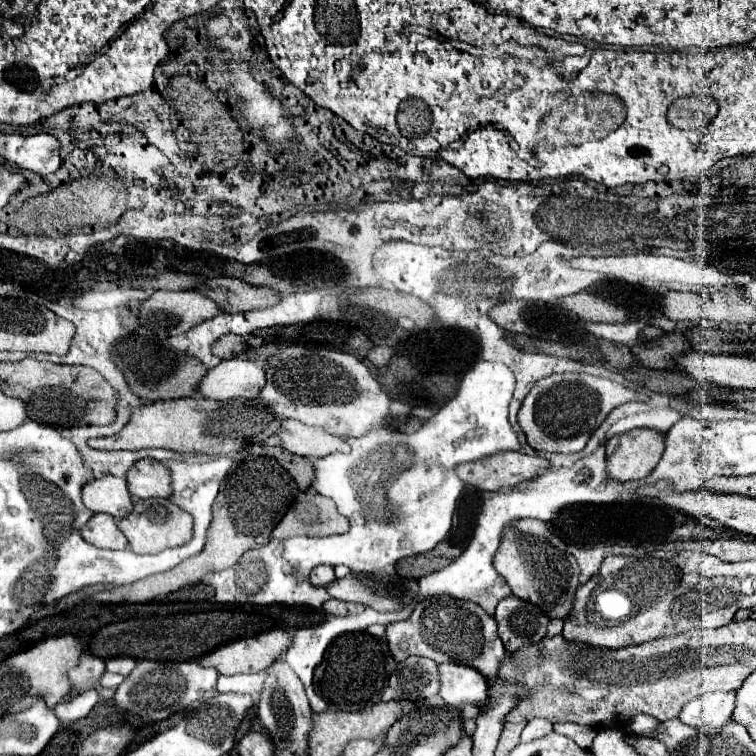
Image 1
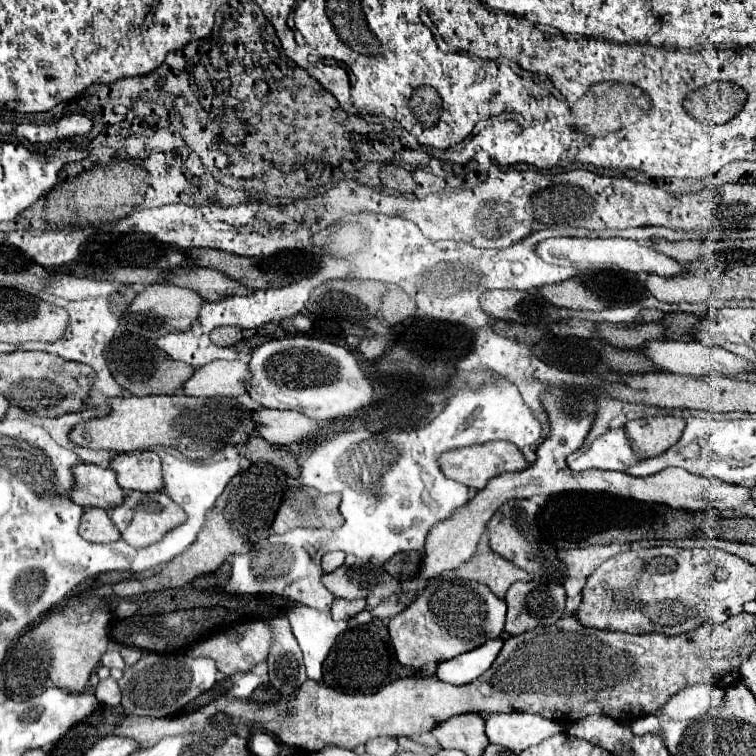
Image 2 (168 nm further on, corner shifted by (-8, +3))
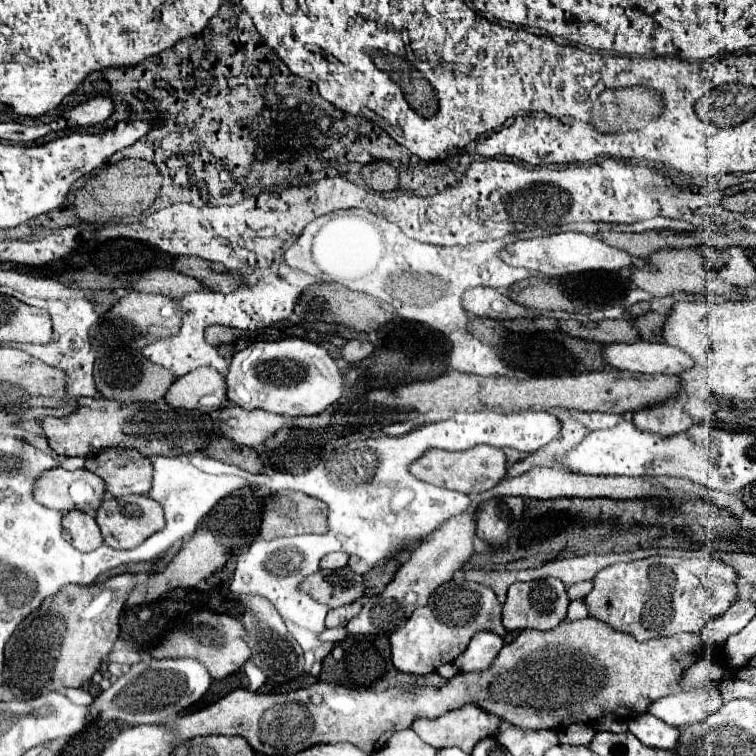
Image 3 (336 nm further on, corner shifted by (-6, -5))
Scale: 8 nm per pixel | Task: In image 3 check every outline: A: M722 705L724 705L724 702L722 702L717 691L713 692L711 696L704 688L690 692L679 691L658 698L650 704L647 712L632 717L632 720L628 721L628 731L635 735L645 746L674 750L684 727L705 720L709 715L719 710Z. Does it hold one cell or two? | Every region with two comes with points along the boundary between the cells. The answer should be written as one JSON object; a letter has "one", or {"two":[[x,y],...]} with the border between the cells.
{"A":{"two":[[647,712],[671,725],[682,728]]}}

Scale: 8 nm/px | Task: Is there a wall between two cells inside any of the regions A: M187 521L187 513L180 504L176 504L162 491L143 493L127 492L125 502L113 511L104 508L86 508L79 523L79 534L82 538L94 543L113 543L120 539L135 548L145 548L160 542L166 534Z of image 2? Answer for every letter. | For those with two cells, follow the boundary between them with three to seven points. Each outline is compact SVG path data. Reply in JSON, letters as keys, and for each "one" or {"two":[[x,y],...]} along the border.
{"A":{"two":[[110,511],[110,519],[122,538]]}}

